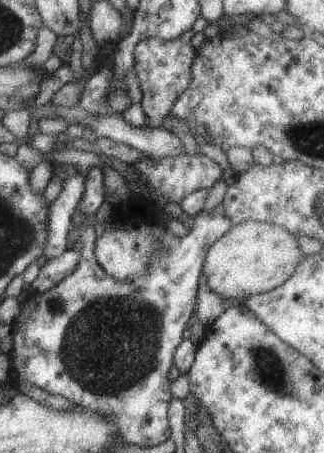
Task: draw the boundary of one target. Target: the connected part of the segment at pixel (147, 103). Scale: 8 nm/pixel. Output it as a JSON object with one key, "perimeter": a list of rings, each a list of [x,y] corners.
{"perimeter":[[[147,38],[137,42],[134,49],[134,70],[139,77],[142,89],[141,107],[146,115],[145,128],[159,128],[166,116],[169,116],[174,103],[192,82],[192,65],[196,49],[190,42]]]}

